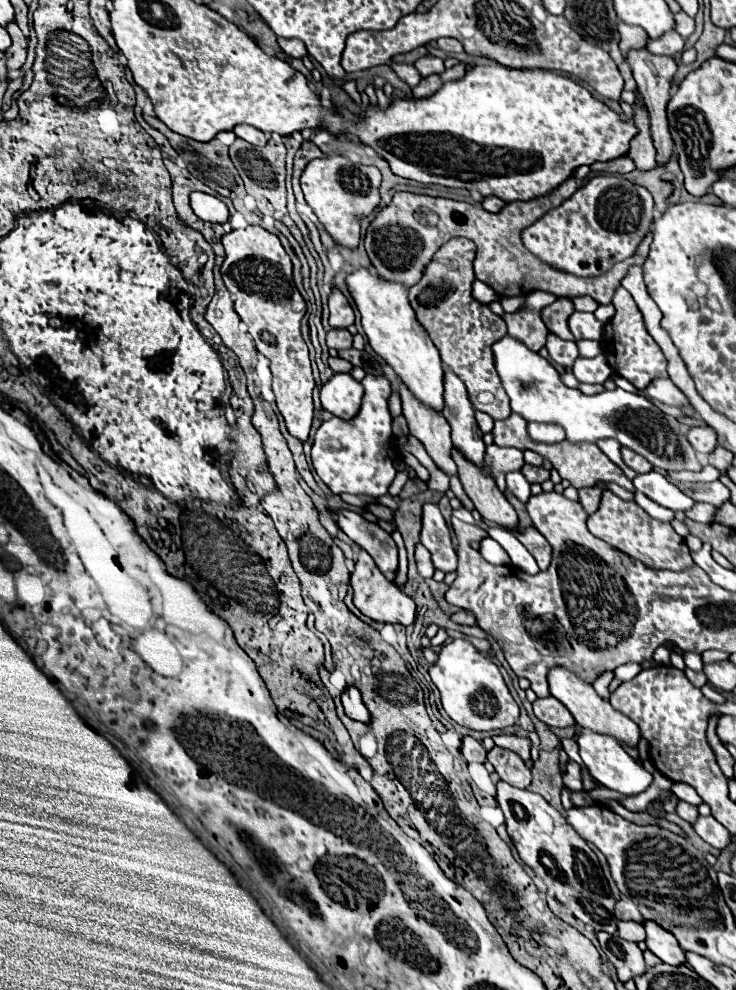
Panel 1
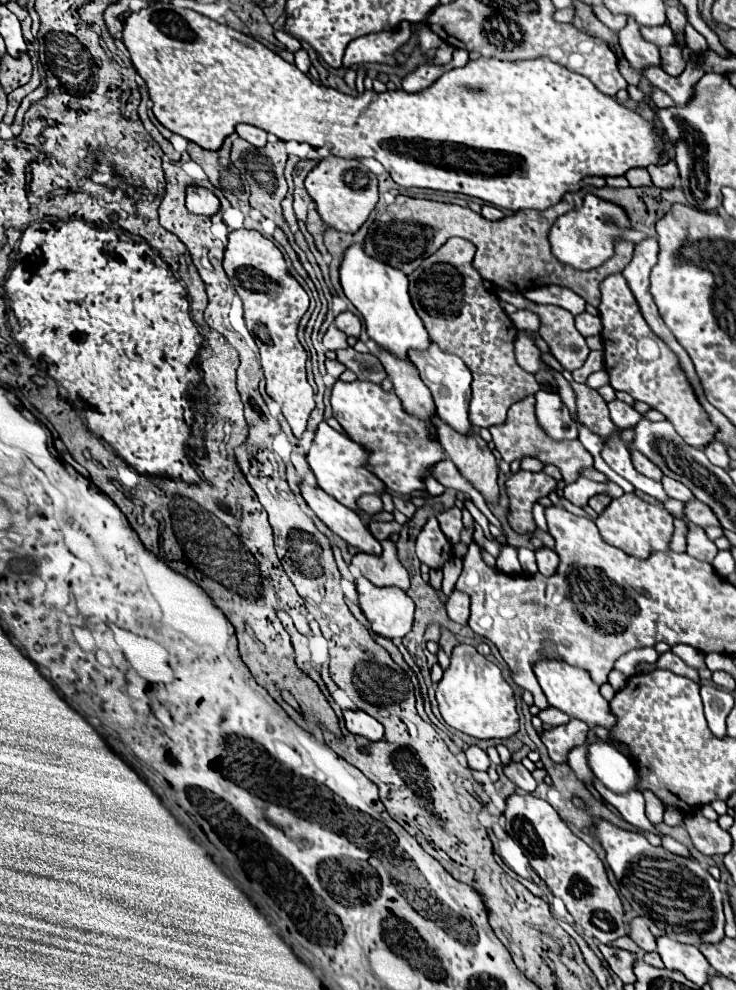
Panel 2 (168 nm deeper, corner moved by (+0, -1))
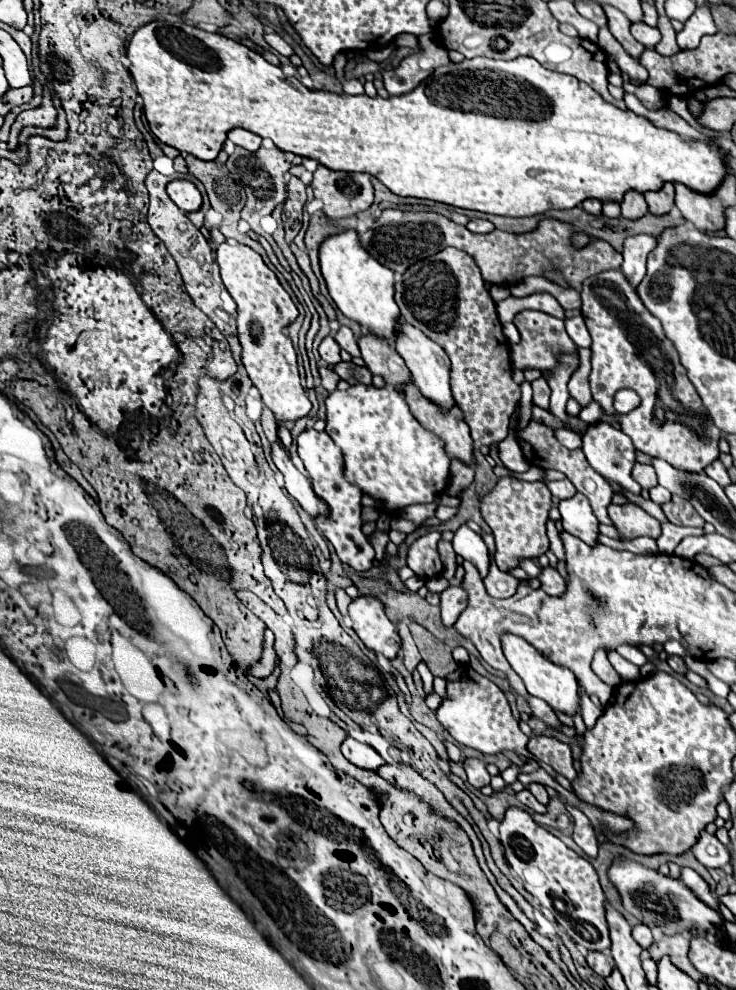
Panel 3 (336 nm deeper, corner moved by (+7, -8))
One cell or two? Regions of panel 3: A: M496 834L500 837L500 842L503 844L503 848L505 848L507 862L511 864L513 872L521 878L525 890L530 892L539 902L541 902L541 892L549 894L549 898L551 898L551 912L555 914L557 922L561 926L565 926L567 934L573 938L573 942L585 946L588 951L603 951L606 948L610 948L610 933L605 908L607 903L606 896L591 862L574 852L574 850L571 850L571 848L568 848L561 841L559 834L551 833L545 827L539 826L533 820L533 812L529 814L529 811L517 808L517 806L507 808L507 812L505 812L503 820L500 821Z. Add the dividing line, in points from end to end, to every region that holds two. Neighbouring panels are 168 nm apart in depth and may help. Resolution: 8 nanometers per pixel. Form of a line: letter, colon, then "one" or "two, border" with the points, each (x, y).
A: one

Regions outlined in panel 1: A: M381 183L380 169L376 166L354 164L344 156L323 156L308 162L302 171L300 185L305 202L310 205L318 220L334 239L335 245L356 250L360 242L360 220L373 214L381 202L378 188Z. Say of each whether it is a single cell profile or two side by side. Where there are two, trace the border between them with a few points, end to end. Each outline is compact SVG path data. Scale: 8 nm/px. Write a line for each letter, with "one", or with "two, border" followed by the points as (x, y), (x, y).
A: one

